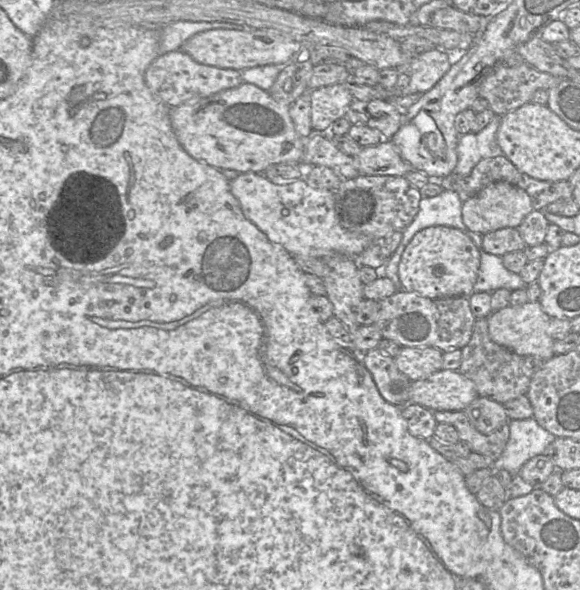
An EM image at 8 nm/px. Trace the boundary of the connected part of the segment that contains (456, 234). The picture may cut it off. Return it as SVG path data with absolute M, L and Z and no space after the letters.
M430 226L418 231L402 253L398 276L404 291L430 299L466 296L473 293L480 267L480 251L461 230Z

